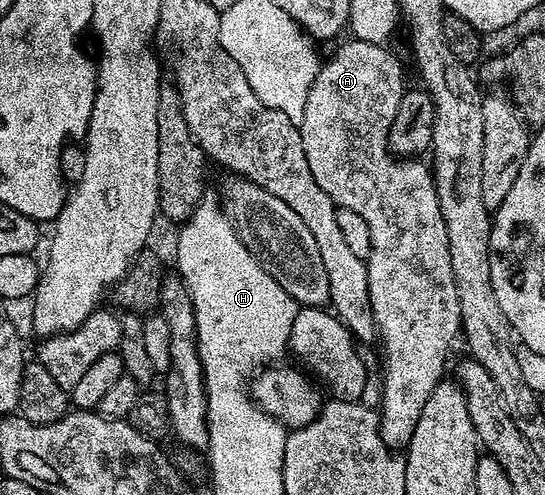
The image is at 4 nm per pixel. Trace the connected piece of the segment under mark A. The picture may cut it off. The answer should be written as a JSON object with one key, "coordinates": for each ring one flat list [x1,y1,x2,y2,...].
{"coordinates":[[357,40,350,42,341,41,332,59,321,65,318,76,306,96,306,108,302,112,302,120,299,122,300,135,302,136,302,152,306,152,306,164,310,164,310,172,322,188,332,197,337,206,345,206,353,212,358,212,362,220,366,220,366,228,370,228,370,256,366,259,368,264,368,287,370,288,370,308,374,312,374,324,378,335,379,345,384,345,384,387,381,388,380,406,380,435,387,446,393,448,407,447,410,436,414,436,414,424,418,424,418,416,422,416,422,408,426,400,430,400,430,392,445,377,444,365,448,362,448,353,452,350,452,341,458,338,460,329,460,309,458,308,458,288,454,284,454,268,450,268,450,240,446,236,446,220,442,220,442,212,438,208,438,192,432,179,432,171,427,161,405,160,396,157,388,149,388,133,390,124,394,120,394,112,398,108,398,100,402,100,406,89,404,83,404,70,400,62,387,49,387,45,378,43,364,43]]}

